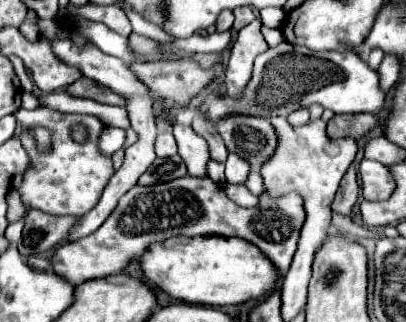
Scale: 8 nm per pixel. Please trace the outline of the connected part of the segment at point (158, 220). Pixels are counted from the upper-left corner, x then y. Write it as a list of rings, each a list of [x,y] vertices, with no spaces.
[[[185,175],[149,187],[137,183],[119,199],[119,205],[93,235],[61,245],[51,257],[51,267],[55,273],[69,277],[73,283],[85,283],[121,273],[131,261],[139,261],[153,243],[167,241],[177,235],[209,237],[219,233],[223,237],[243,237],[263,249],[267,257],[279,265],[283,277],[289,271],[295,255],[303,221],[303,199],[295,191],[281,197],[271,197],[267,191],[263,191],[255,207],[239,207],[227,199],[223,187],[209,177]]]

